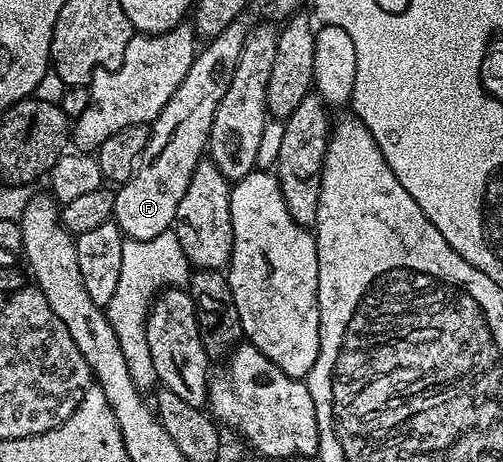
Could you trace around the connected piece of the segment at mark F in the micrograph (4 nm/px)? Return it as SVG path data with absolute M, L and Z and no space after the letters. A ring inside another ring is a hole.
M238 22L227 26L208 41L209 48L198 51L187 78L179 82L179 90L171 94L167 106L153 120L149 141L137 159L133 177L116 189L113 198L113 220L128 239L150 240L172 229L179 202L187 194L187 182L191 182L195 166L206 155L215 110L223 94L227 94L231 74L241 57L247 35L243 25Z

